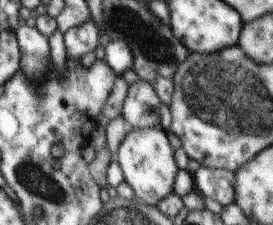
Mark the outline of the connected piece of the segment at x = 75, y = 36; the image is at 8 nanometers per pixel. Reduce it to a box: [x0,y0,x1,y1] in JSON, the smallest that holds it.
[63,19,100,59]

